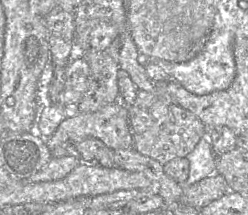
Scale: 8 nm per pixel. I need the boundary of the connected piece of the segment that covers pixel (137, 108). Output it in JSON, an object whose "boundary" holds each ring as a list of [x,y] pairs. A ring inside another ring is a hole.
{"boundary":[[[138,90],[128,109],[114,102],[96,112],[75,113],[66,117],[45,143],[51,150],[64,142],[78,143],[94,138],[111,150],[133,148],[163,165],[176,158],[185,158],[205,133],[206,127],[191,112],[162,97]]]}

